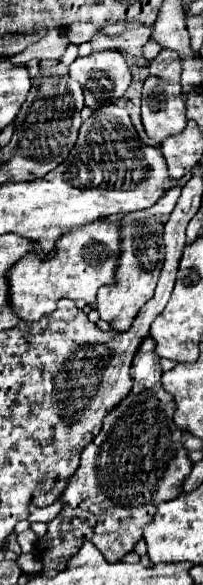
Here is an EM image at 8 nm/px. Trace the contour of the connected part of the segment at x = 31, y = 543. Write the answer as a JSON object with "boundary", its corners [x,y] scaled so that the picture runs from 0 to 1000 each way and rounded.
{"boundary":[[[153,903],[123,906],[123,909],[103,909],[84,916],[84,923],[94,923],[94,933],[103,933],[113,944],[153,944],[172,937],[172,930],[182,930],[182,916],[172,916],[172,909]]]}

